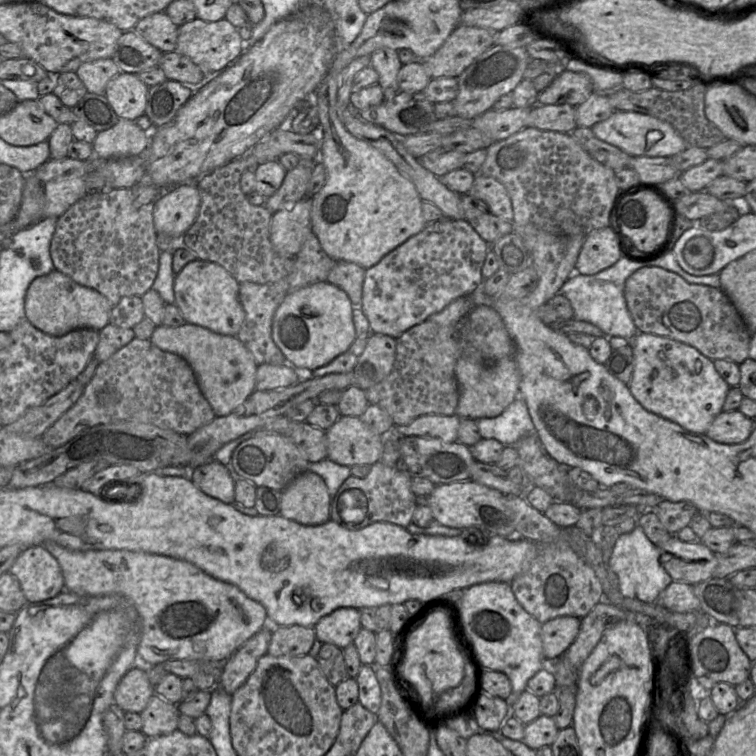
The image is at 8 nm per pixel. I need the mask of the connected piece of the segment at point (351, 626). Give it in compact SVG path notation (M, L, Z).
M342 607L321 618L315 625L316 638L344 649L353 643L361 626L360 609Z

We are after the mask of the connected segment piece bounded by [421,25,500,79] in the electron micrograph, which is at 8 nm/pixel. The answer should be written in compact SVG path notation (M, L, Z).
M459 25L433 55L421 61L432 79L458 77L477 57L495 44L498 32L500 31Z

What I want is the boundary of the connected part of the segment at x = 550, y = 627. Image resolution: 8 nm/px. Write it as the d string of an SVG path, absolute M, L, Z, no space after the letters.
M561 616L542 624L541 638L544 666L559 659L576 639L581 627L581 618Z

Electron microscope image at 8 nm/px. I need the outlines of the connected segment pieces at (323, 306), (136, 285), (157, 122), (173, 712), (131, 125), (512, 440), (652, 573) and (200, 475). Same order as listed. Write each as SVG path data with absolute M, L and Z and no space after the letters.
M328 281L298 289L287 295L272 321L272 338L287 362L303 372L311 372L346 352L356 340L353 309L348 294Z
M130 188L92 192L78 200L58 218L50 244L55 269L76 283L98 291L112 306L123 297L141 297L152 288L160 252L153 204L135 208Z
M174 80L149 87L144 115L155 128L170 122L193 95L191 85Z
M157 694L151 697L140 715L141 731L147 738L166 735L178 729L180 712L177 705L167 702Z
M119 118L118 122L110 129L98 132L92 143L94 156L100 159L144 156L149 148L151 131L145 131L136 122Z
M517 397L500 415L475 419L484 439L496 439L503 445L513 445L520 439L536 433L527 405Z
M637 525L631 532L617 538L608 568L617 575L619 590L624 597L636 598L646 603L657 602L661 592L673 581L660 563L660 550Z
M209 460L191 468L192 482L206 495L226 504L235 501L235 481L229 468L217 460Z

